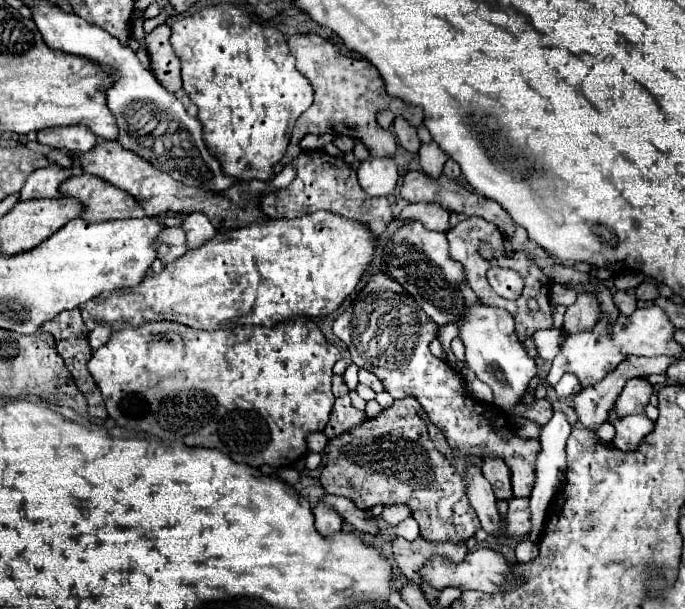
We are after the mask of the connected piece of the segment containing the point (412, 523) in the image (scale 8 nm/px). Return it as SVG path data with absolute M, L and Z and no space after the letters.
M407 517L403 523L399 523L397 527L393 527L391 533L393 535L401 535L401 537L405 537L405 539L411 541L411 539L419 537L419 525L417 525L417 521L413 517Z

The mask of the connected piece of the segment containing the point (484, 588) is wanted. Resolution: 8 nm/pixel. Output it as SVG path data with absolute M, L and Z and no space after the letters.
M475 549L469 553L469 557L461 563L453 563L451 559L447 559L445 555L433 555L423 567L421 567L421 579L425 583L429 583L433 589L445 589L445 587L457 587L461 591L473 589L473 591L481 591L481 593L493 593L499 591L503 587L513 587L513 579L509 577L509 565L505 561L505 557L497 551L491 549Z

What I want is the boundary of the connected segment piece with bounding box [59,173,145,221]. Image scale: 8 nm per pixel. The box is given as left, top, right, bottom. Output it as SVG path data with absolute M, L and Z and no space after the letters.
M75 175L61 183L59 193L63 197L73 197L81 201L85 221L107 221L123 217L145 217L145 211L139 207L137 199L117 191L117 187L105 183L103 179L91 175Z

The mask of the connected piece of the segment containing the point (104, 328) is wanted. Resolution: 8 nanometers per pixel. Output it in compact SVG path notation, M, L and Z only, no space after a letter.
M97 323L95 329L89 333L89 345L93 347L93 351L101 345L105 345L105 341L109 339L111 335L111 327L107 323Z

